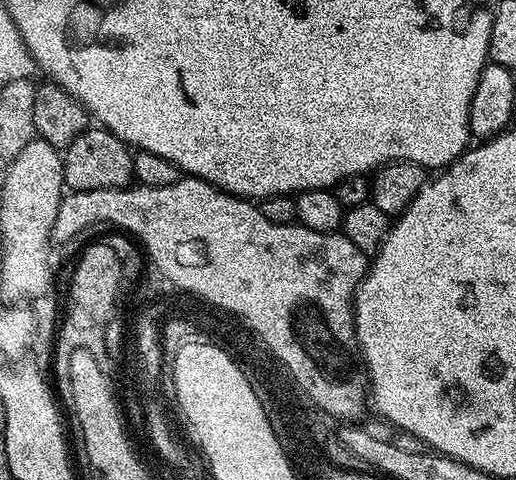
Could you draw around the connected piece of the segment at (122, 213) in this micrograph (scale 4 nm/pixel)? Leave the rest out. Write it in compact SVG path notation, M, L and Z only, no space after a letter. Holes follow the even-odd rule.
M182 177L174 185L162 185L161 187L142 187L129 185L118 189L90 189L89 191L74 191L65 194L60 202L58 217L54 217L54 229L52 230L53 244L68 243L79 231L87 227L96 227L99 223L113 223L124 231L140 238L140 243L145 247L147 258L153 258L164 272L167 272L176 283L191 288L214 299L214 293L238 293L242 295L242 313L248 317L252 325L256 325L256 331L267 339L268 344L275 348L277 355L283 359L299 376L300 383L308 388L308 391L322 405L325 413L333 420L360 421L366 411L366 391L363 386L354 389L352 385L336 385L328 383L322 375L318 375L316 367L310 363L310 359L288 339L290 327L286 325L288 315L294 307L294 323L298 331L318 331L320 327L328 327L328 331L336 331L342 335L342 357L346 363L350 363L350 373L354 379L354 385L362 385L366 375L358 362L358 348L356 346L356 317L354 314L354 300L360 282L368 274L370 259L365 252L354 245L342 233L318 233L314 229L306 229L295 222L288 224L275 224L268 221L259 206L255 202L241 199L239 195L229 195L221 191L213 183L205 179ZM282 321L282 329L276 333L274 323Z

